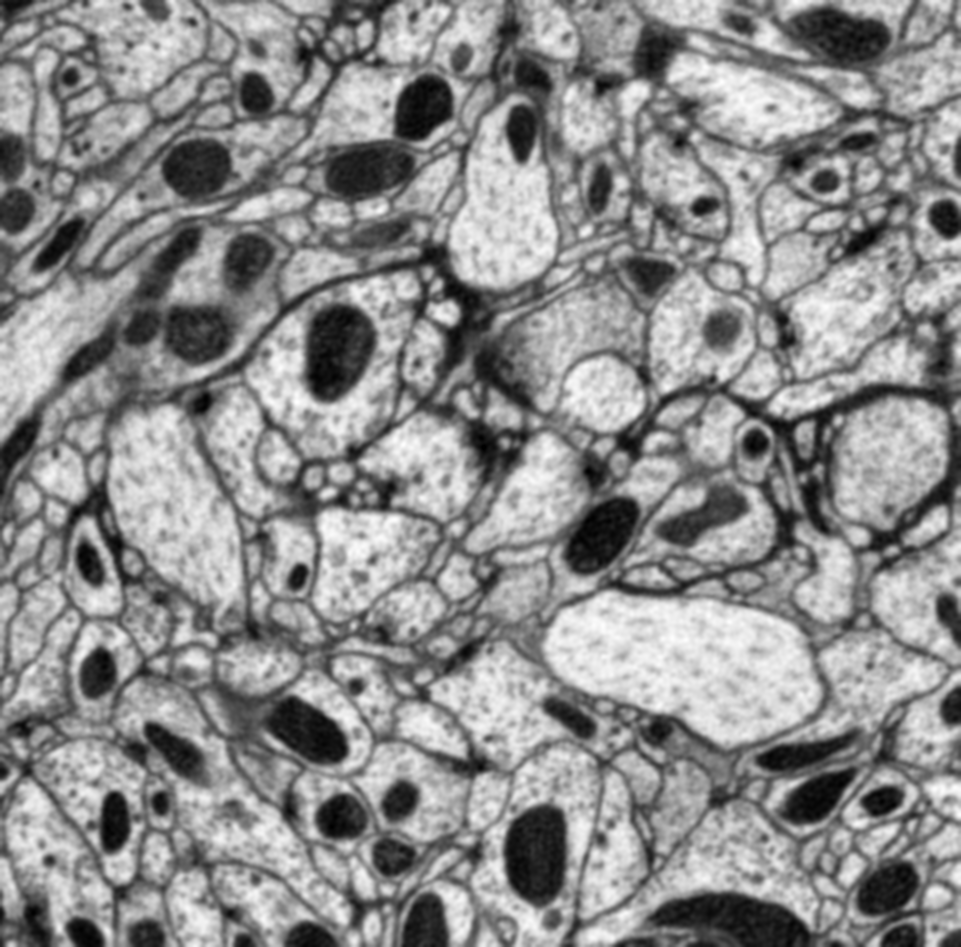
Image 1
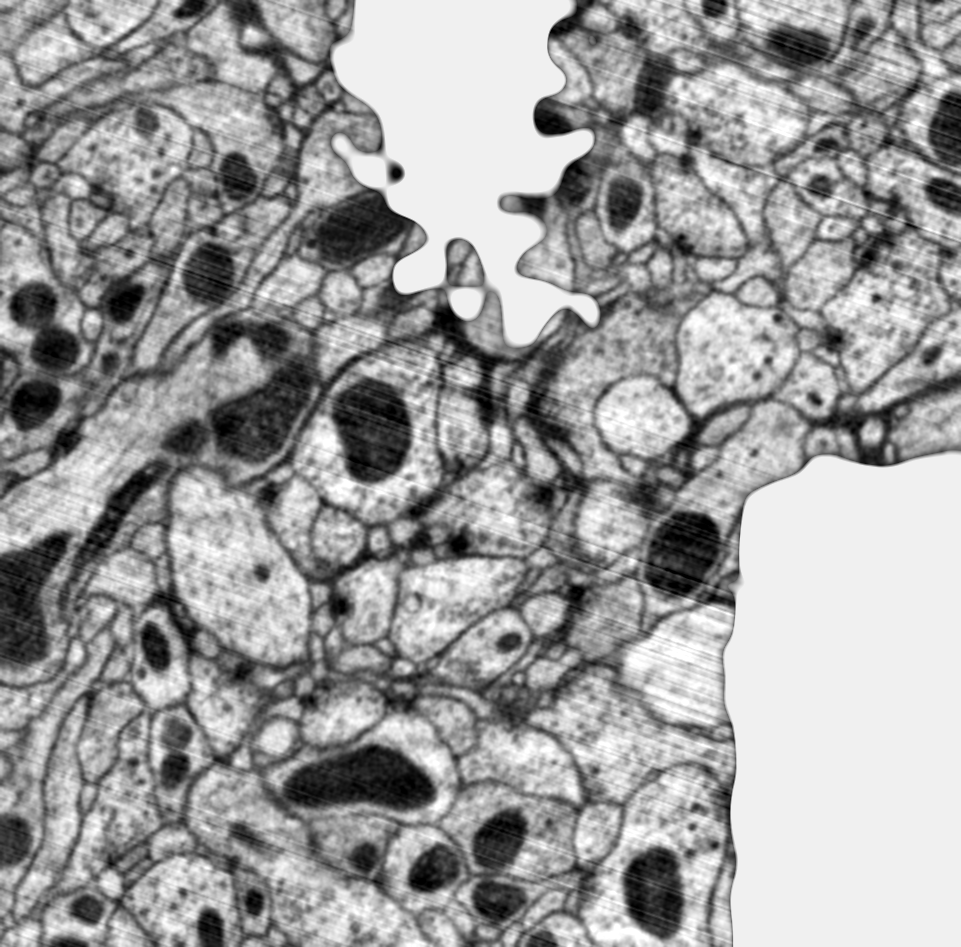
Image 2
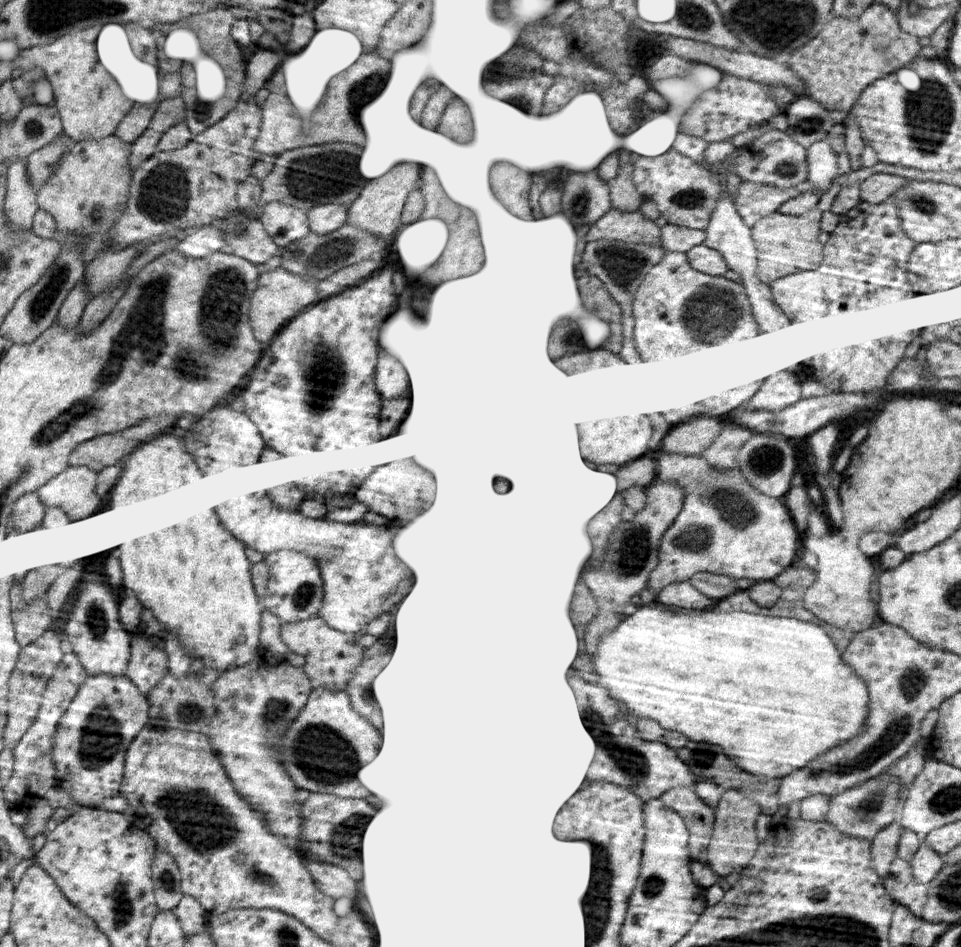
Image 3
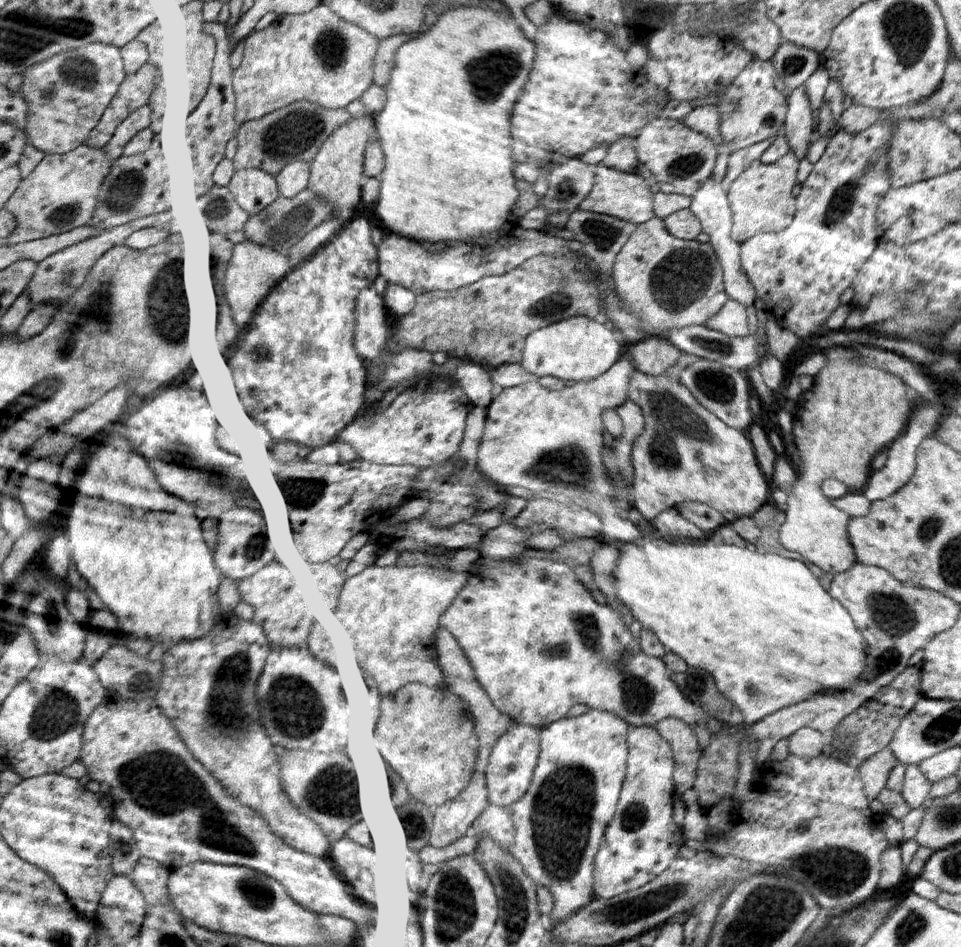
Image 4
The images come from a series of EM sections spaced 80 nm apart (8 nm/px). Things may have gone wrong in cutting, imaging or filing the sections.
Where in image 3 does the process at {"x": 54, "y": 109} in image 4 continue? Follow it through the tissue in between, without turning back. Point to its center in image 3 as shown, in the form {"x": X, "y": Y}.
{"x": 94, "y": 76}

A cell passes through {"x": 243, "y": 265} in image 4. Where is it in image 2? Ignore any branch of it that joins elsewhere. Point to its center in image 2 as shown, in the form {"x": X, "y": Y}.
{"x": 337, "y": 344}

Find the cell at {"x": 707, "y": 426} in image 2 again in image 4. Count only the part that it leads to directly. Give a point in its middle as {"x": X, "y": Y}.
{"x": 653, "y": 355}

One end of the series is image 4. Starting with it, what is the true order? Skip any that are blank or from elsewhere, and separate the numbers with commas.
4, 3, 1, 2

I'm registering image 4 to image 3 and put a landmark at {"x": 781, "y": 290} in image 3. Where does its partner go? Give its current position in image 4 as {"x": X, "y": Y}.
{"x": 749, "y": 251}

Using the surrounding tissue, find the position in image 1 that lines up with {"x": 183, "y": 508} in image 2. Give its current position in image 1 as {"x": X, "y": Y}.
{"x": 117, "y": 405}

